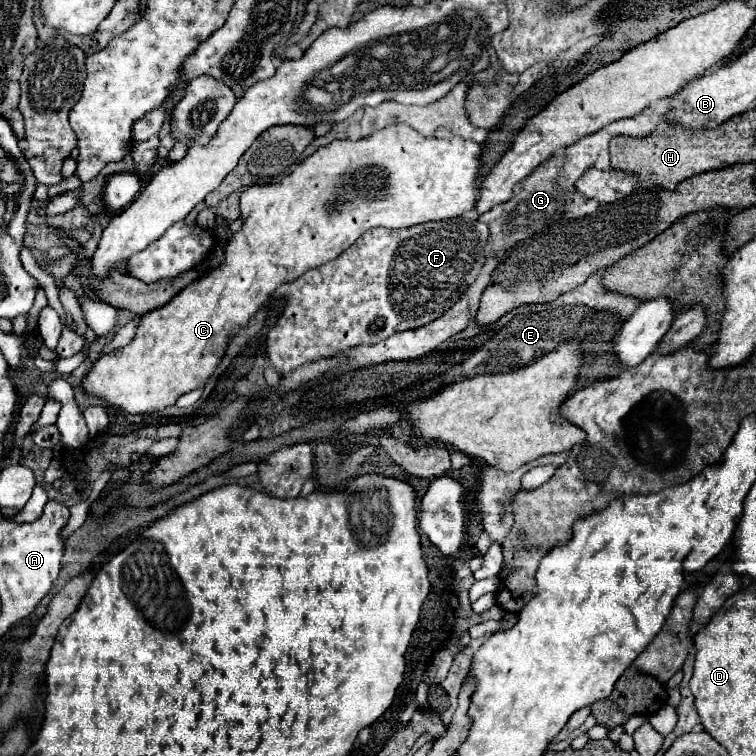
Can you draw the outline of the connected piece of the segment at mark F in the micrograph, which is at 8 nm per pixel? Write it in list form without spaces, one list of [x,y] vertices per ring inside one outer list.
[[[462,217],[448,221],[432,221],[406,229],[384,229],[376,227],[366,231],[348,251],[338,259],[306,271],[294,283],[284,285],[286,309],[278,323],[268,333],[266,353],[270,365],[280,377],[292,373],[306,363],[320,359],[332,359],[338,353],[364,343],[380,343],[394,333],[428,325],[430,321],[444,315],[466,289],[476,281],[484,267],[484,247],[488,243],[488,225],[484,221],[468,221]]]

